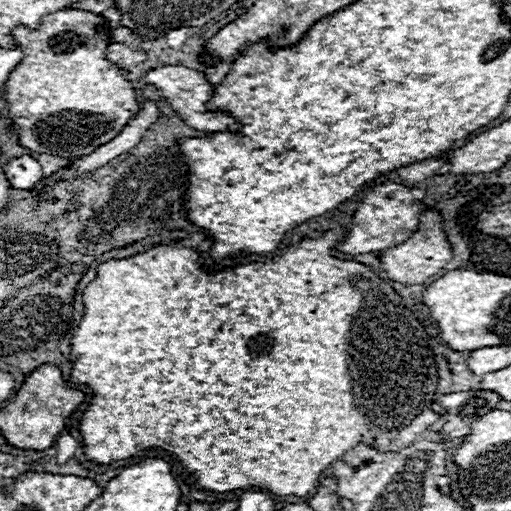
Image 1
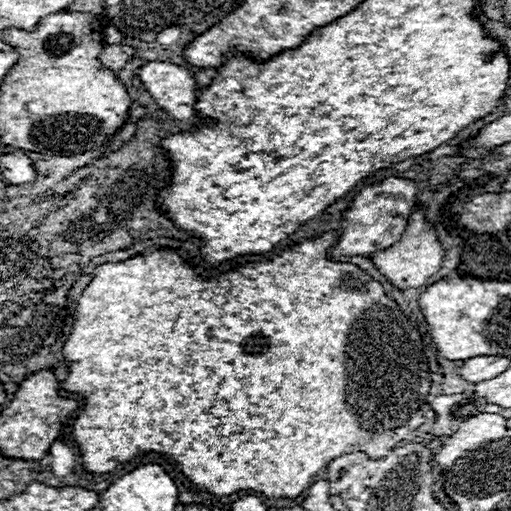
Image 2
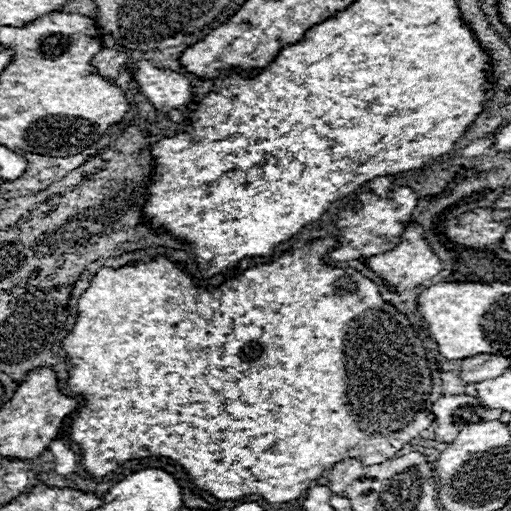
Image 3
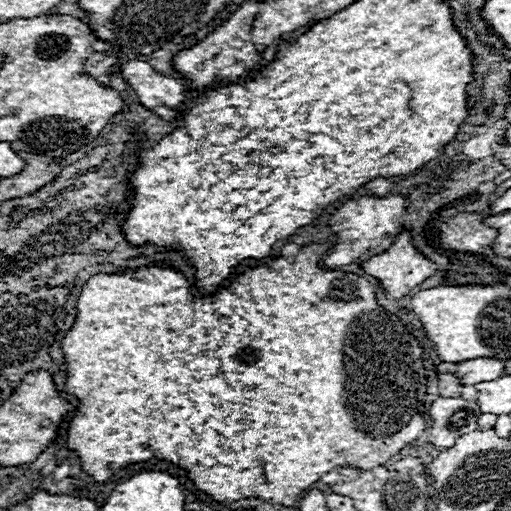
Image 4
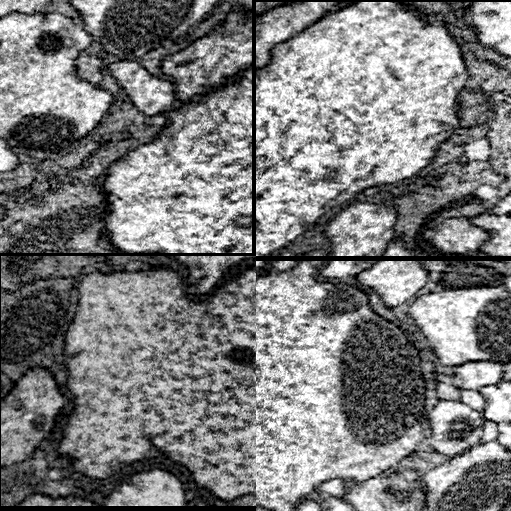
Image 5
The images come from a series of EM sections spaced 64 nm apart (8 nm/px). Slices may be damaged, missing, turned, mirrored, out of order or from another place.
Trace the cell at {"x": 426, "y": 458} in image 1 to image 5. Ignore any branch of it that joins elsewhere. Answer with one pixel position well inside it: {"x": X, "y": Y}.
{"x": 390, "y": 502}

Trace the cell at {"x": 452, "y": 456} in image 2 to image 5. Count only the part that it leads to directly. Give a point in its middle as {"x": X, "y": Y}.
{"x": 466, "y": 492}

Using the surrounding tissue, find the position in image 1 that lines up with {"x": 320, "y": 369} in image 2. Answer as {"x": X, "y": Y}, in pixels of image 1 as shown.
{"x": 321, "y": 369}

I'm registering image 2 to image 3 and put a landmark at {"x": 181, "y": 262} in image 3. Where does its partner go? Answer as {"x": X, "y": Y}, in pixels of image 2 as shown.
{"x": 179, "y": 260}

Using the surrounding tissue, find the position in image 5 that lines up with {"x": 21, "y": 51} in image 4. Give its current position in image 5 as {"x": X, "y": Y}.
{"x": 23, "y": 47}

